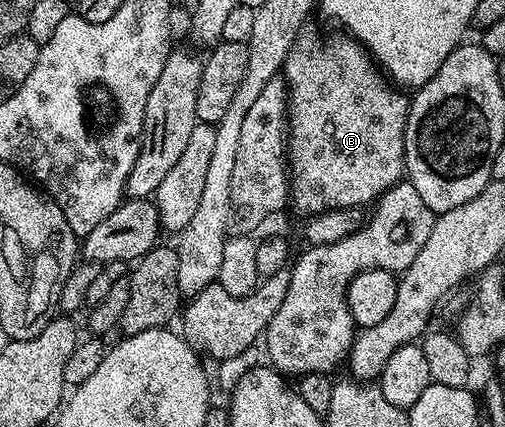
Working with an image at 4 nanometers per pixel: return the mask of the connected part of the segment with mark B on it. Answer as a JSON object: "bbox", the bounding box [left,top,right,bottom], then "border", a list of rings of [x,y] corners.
{"bbox":[284,33,410,217],"border":[[[309,33],[299,35],[286,58],[284,80],[289,102],[288,164],[292,207],[303,211],[306,217],[345,207],[365,208],[366,195],[376,201],[388,188],[398,184],[406,166],[404,133],[410,99],[391,86],[374,62],[374,56],[357,39],[342,33],[326,40]]]}

